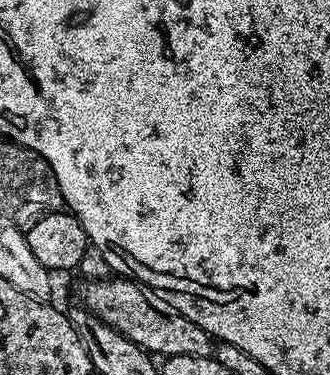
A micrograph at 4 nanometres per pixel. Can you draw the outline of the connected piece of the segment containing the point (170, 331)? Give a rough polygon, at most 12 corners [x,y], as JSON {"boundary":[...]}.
{"boundary":[[130,278],[83,280],[78,303],[159,358],[213,338]]}

